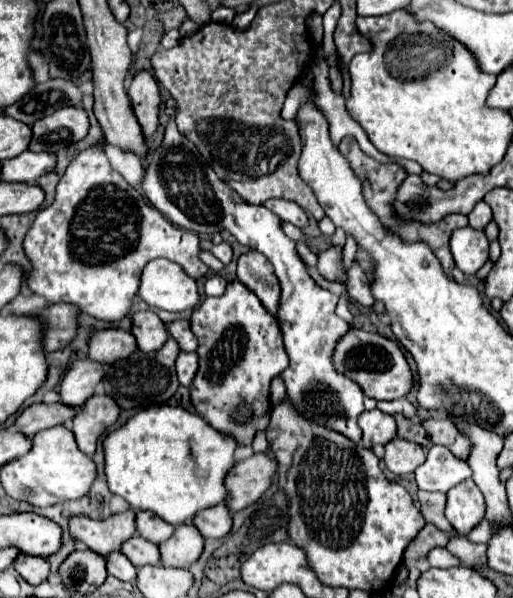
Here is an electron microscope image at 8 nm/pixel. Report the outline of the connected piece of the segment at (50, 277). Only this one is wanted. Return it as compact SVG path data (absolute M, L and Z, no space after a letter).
M92 144L68 164L64 176L56 186L54 202L38 212L32 228L24 238L24 254L32 264L26 284L32 294L46 298L46 302L50 304L66 302L76 306L80 314L88 314L104 322L114 322L128 314L132 298L138 292L138 280L146 262L150 262L152 258L168 258L188 270L190 278L200 280L202 276L206 276L208 266L200 262L198 252L198 234L178 228L154 206L150 206L146 198L110 166L104 154L104 146Z

